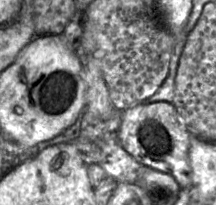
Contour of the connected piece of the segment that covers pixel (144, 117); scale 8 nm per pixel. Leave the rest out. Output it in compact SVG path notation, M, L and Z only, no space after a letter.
M170 102L139 103L125 109L116 137L123 149L142 165L170 174L181 188L192 184L189 162L190 133Z

